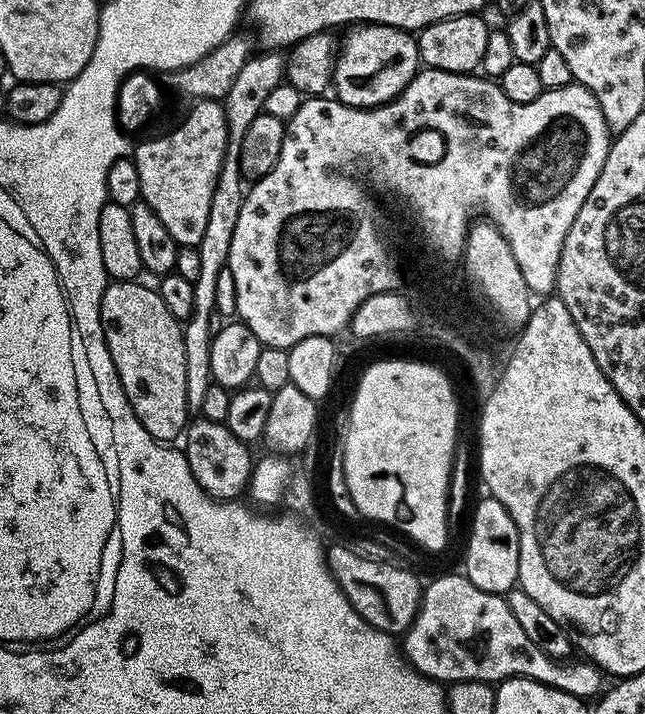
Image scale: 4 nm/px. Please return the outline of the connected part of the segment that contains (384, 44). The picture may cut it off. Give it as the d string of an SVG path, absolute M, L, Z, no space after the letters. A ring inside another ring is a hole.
M366 24L351 29L348 41L339 49L335 57L335 68L332 72L331 87L335 90L335 99L351 108L376 108L379 104L389 104L394 97L416 76L422 65L416 36L405 32L403 28L391 28L385 24Z

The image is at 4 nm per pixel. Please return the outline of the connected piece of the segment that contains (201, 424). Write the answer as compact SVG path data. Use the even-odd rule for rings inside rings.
M193 419L182 436L182 451L190 466L190 474L194 474L198 486L215 500L239 501L247 493L252 477L253 449L236 438L227 423L202 419Z

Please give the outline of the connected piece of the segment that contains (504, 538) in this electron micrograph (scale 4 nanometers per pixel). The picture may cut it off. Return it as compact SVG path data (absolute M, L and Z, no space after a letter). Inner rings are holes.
M491 498L480 500L472 512L472 529L468 532L468 545L464 548L463 575L467 576L478 590L486 590L495 596L504 596L517 587L518 558L520 557L520 535L514 518L502 506L502 502Z

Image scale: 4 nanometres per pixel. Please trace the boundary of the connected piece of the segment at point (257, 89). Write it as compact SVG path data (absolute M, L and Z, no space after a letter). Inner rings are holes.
M266 50L249 59L242 66L228 95L222 101L227 122L227 146L223 156L222 170L219 172L218 182L215 184L214 196L211 199L209 221L206 231L202 236L202 242L198 246L200 256L200 276L194 282L194 314L185 323L184 349L186 350L186 392L187 406L191 415L199 415L199 412L208 396L208 390L212 387L212 371L210 370L210 346L213 333L210 330L210 318L216 304L218 284L220 276L223 277L227 267L230 241L233 238L234 228L237 226L238 214L241 212L241 202L244 197L244 175L240 168L241 144L246 136L246 130L254 118L260 116L264 110L265 100L285 79L286 58L278 50Z

